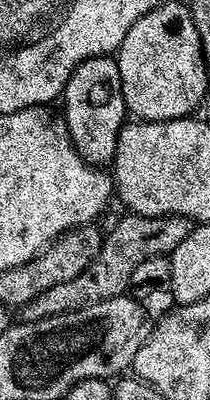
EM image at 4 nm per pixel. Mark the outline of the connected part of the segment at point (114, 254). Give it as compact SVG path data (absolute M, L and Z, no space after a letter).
M130 212L124 213L124 218L104 237L101 252L97 252L97 260L81 272L81 276L73 276L73 280L65 280L41 296L29 300L21 308L21 318L25 322L45 320L49 316L65 316L69 312L77 312L81 308L89 308L93 304L101 304L101 300L122 298L128 293L133 271L143 261L153 256L169 256L189 236L193 228L190 218L182 218L176 214L165 216L141 216Z

